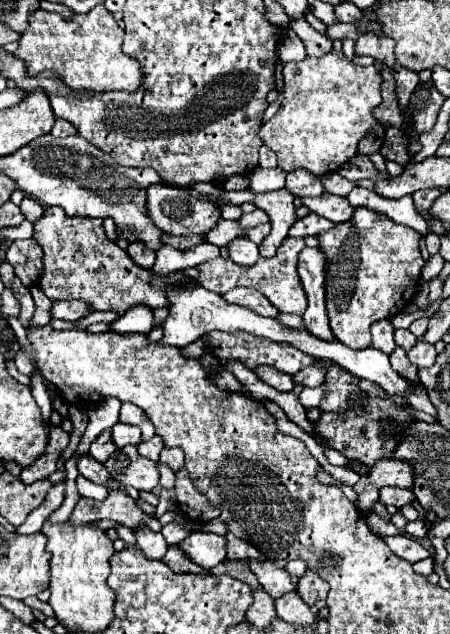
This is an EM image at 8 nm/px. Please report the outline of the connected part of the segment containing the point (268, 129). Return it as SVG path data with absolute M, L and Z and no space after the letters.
M329 51L321 57L305 57L299 63L283 63L283 101L279 105L279 111L275 117L261 125L259 137L267 147L271 147L277 153L279 167L289 173L295 169L307 169L315 177L323 177L329 171L337 171L341 163L351 159L357 153L359 141L377 125L387 127L385 123L377 121L373 117L373 109L381 105L381 73L375 65L359 67L353 61L349 61L343 53Z

